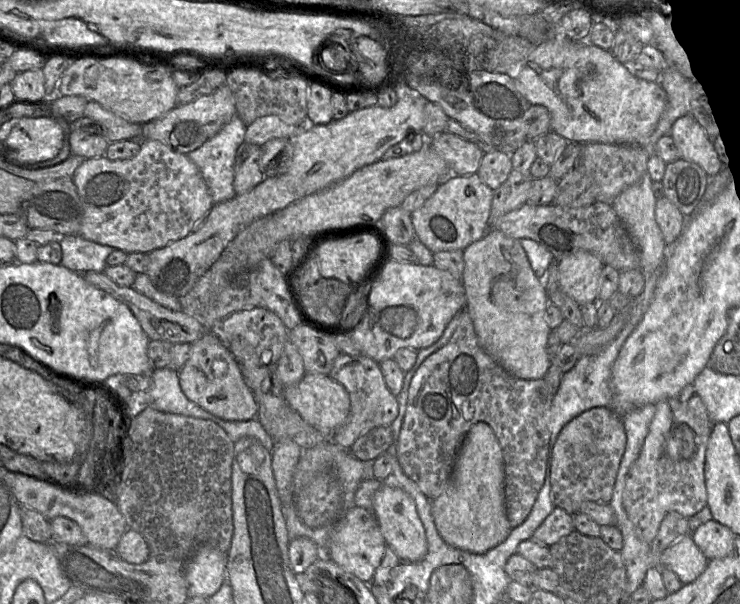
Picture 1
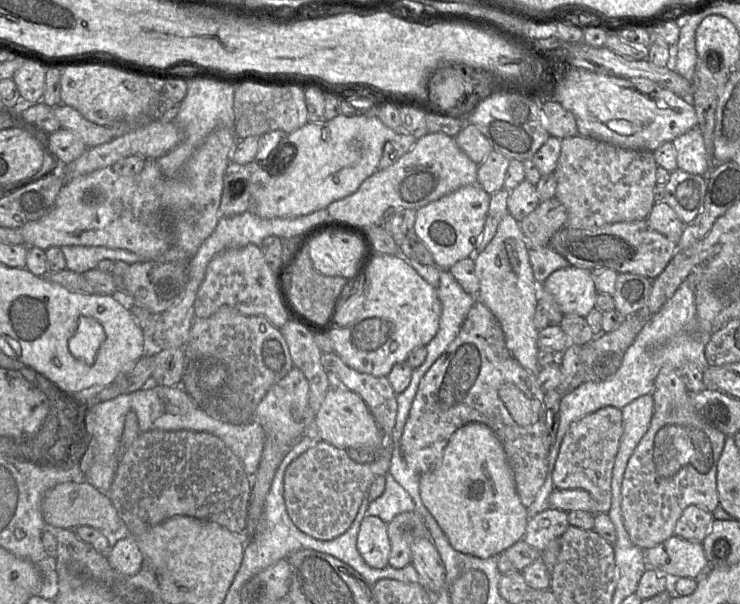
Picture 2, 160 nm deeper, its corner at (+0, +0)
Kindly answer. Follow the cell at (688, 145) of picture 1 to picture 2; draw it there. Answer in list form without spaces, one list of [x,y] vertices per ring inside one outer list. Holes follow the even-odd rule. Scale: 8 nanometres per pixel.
[[[693,128],[672,142],[676,150],[678,169],[695,175],[710,171],[708,153],[698,128]]]

